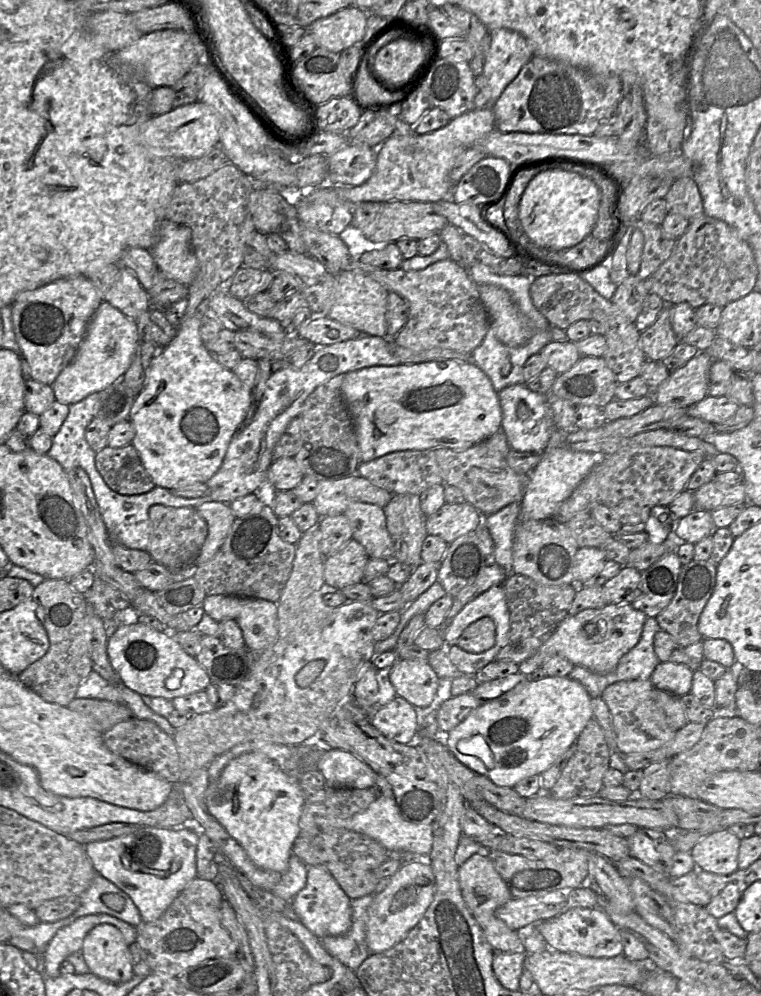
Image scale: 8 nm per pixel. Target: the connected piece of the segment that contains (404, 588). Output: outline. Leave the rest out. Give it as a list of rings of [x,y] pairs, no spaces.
[[[422,563],[415,567],[408,580],[398,585],[389,595],[370,600],[371,606],[381,614],[402,612],[431,585],[438,581],[440,563]]]

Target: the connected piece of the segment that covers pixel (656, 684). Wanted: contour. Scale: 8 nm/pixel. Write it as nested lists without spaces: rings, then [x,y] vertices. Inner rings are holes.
[[[660,662],[649,681],[654,688],[681,697],[691,690],[693,670],[685,664]]]

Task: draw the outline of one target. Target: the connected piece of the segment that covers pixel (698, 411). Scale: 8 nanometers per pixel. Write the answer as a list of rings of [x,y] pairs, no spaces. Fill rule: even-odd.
[[[706,396],[701,401],[689,406],[687,414],[712,424],[719,424],[730,419],[739,405],[727,396]]]

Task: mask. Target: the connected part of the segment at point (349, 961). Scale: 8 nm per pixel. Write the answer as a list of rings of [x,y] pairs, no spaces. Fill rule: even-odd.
[[[390,878],[379,880],[375,890],[364,897],[351,900],[352,923],[349,931],[341,936],[327,936],[322,939],[326,951],[354,973],[371,954],[366,942],[366,924],[368,907],[375,896],[390,883]]]

